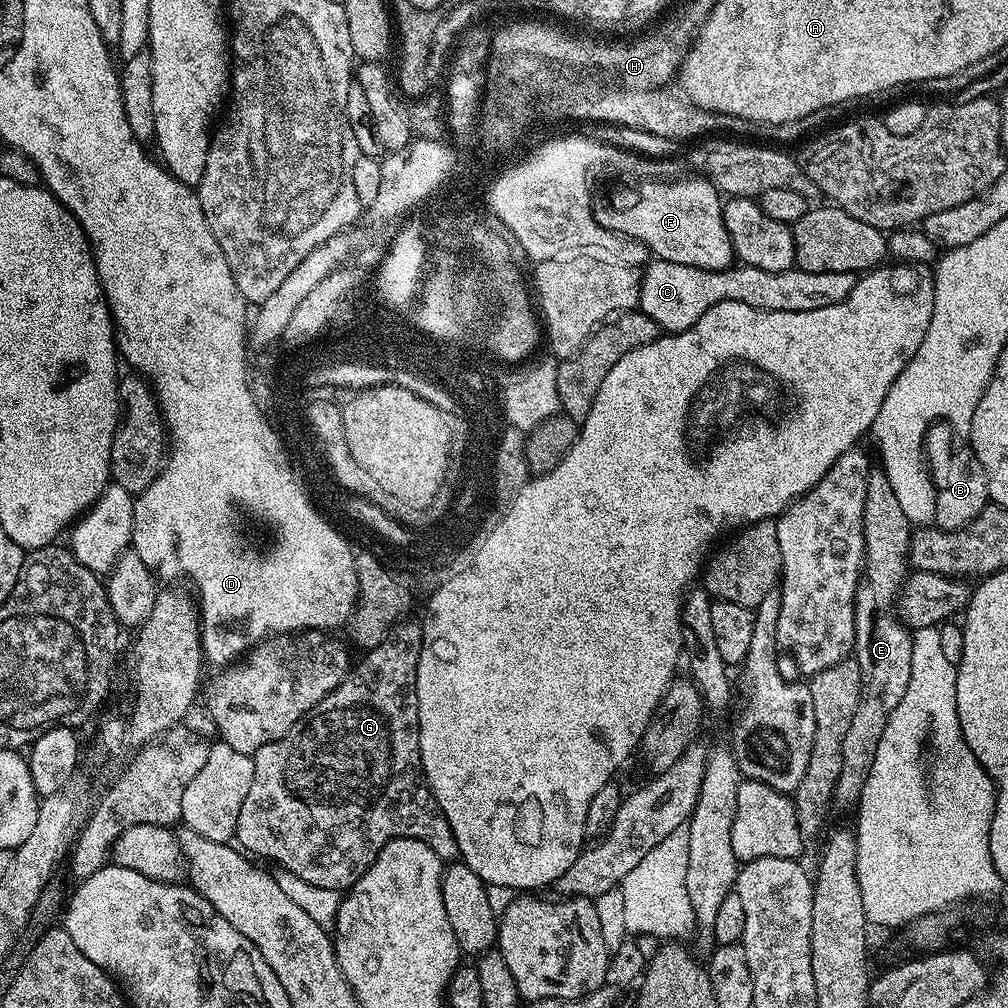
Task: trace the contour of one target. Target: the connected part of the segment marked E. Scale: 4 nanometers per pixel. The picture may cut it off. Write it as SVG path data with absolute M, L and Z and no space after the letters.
M869 471L864 507L864 571L861 572L860 584L856 587L856 609L854 610L854 634L856 635L854 658L860 667L860 693L858 707L854 710L854 718L850 718L850 726L846 729L846 739L842 741L842 774L838 774L838 786L832 795L837 809L855 809L859 805L860 791L870 774L870 766L874 762L878 742L882 742L882 730L886 730L886 722L890 714L894 714L894 706L902 702L902 694L906 694L906 686L910 686L912 632L900 621L894 605L896 597L900 595L900 587L910 571L908 550L913 531L913 525L908 523L906 514L902 514L902 510L898 507L898 498L894 498L894 490L890 490L890 482L884 477L883 471Z

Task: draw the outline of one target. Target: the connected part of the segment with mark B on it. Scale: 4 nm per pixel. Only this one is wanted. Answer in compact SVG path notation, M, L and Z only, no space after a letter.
M943 422L932 424L924 436L924 455L928 470L932 473L932 485L936 488L934 524L943 532L953 532L974 522L974 518L978 518L978 514L982 514L982 510L990 503L982 462L978 462L971 443L956 444L956 440L957 433Z

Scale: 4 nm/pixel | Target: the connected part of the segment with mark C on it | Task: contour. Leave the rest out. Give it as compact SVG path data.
M653 259L643 269L640 277L638 308L665 333L671 334L686 330L694 322L698 322L698 318L702 318L702 314L706 314L710 306L718 306L718 302L723 300L746 302L746 306L771 312L822 310L822 306L842 302L842 298L846 298L850 290L854 290L857 279L857 273L854 272L803 272L795 266L784 272L758 270L747 266L702 270L694 266L682 266L678 262Z

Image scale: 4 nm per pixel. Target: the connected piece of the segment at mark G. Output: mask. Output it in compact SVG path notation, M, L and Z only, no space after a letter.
M412 619L393 624L388 637L376 648L367 649L361 655L364 657L360 665L357 668L355 665L299 726L254 753L254 782L250 782L250 794L246 794L246 802L242 802L234 837L245 853L273 860L273 865L285 868L302 878L302 882L310 882L310 886L322 886L339 893L353 888L382 846L394 838L405 836L426 842L445 862L459 857L454 830L450 830L450 822L446 822L438 802L432 797L420 766L416 671L424 630L419 619Z

